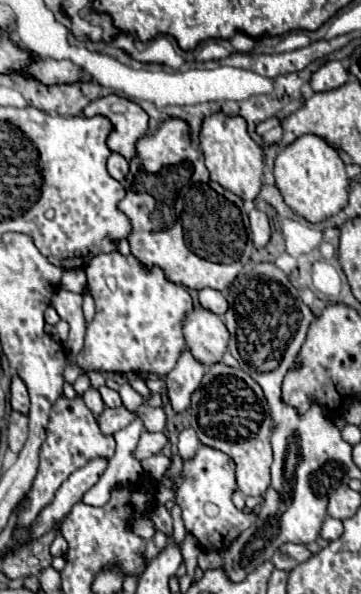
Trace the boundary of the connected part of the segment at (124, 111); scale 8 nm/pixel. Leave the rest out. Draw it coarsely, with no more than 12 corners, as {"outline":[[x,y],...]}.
{"outline":[[127,97],[89,103],[85,117],[113,123],[109,149],[125,159],[149,131],[149,115]]}

